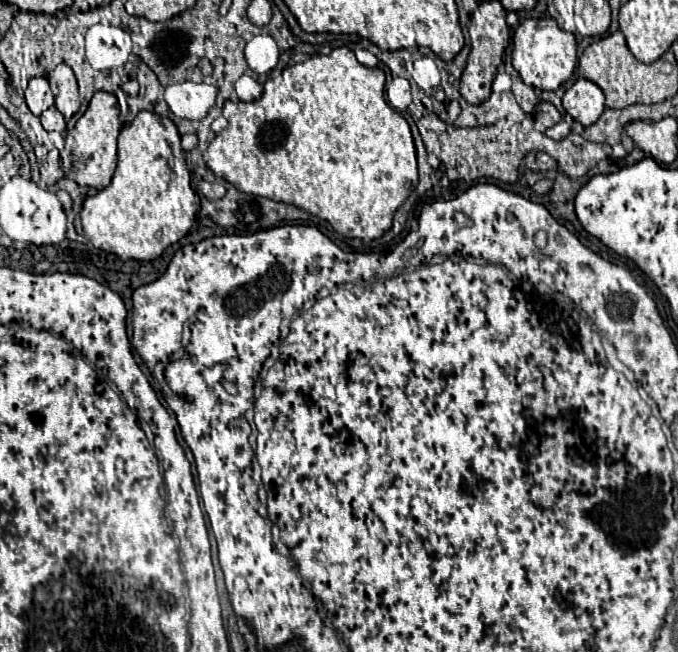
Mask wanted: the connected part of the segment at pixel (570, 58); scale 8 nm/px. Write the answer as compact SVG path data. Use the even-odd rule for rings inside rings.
M529 18L521 22L513 36L513 68L521 80L539 90L557 90L567 82L577 64L577 40L571 32L557 26L553 18Z

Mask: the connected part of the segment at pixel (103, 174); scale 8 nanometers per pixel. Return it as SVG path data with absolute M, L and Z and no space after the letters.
M95 92L87 112L77 120L75 128L69 130L65 136L65 148L61 152L61 168L65 176L75 180L79 186L91 186L97 190L107 188L118 162L119 132L121 132L121 120L119 120L117 98L109 92Z

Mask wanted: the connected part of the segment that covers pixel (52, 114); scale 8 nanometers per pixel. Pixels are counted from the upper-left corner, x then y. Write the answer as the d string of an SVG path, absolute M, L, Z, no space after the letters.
M51 106L49 110L45 110L45 112L41 114L41 124L43 124L43 128L45 128L47 132L53 132L53 130L55 130L55 132L65 132L67 130L66 120L55 106Z

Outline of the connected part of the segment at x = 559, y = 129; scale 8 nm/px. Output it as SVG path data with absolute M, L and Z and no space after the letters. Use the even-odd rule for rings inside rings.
M561 120L559 124L555 124L555 126L551 126L551 128L545 130L545 134L549 138L553 138L553 140L563 140L569 132L571 132L571 124L567 124L565 120Z

